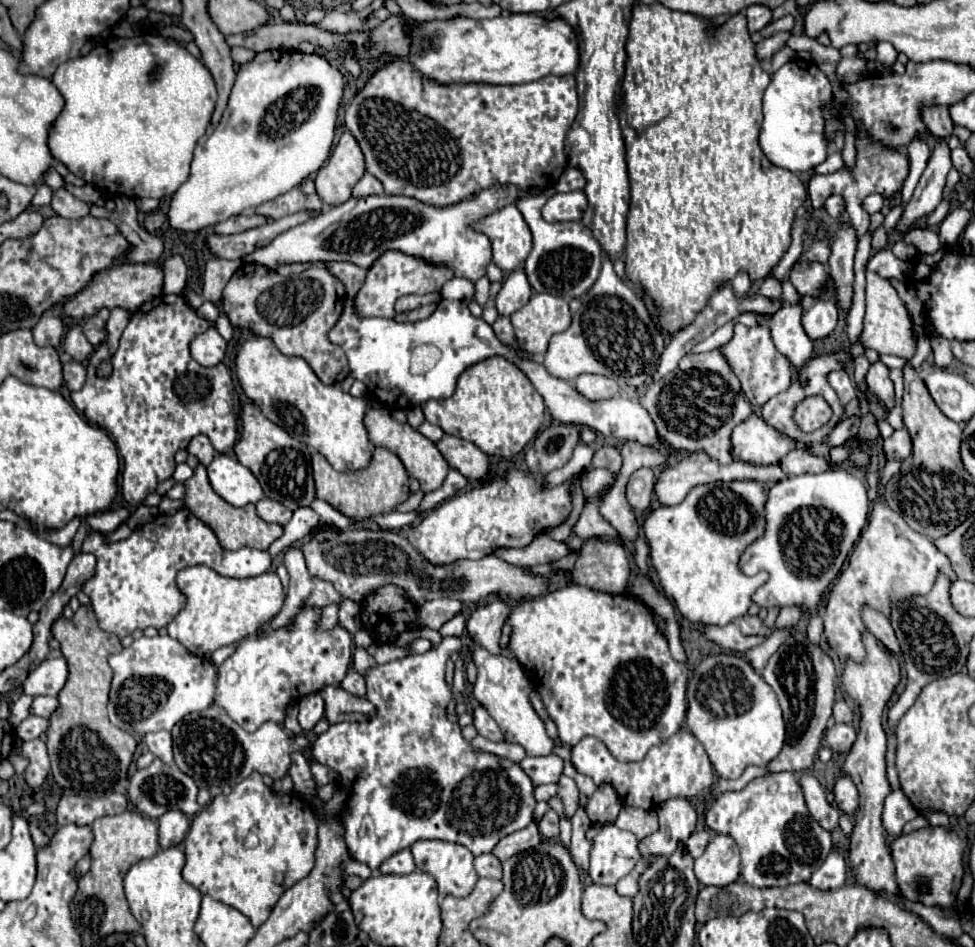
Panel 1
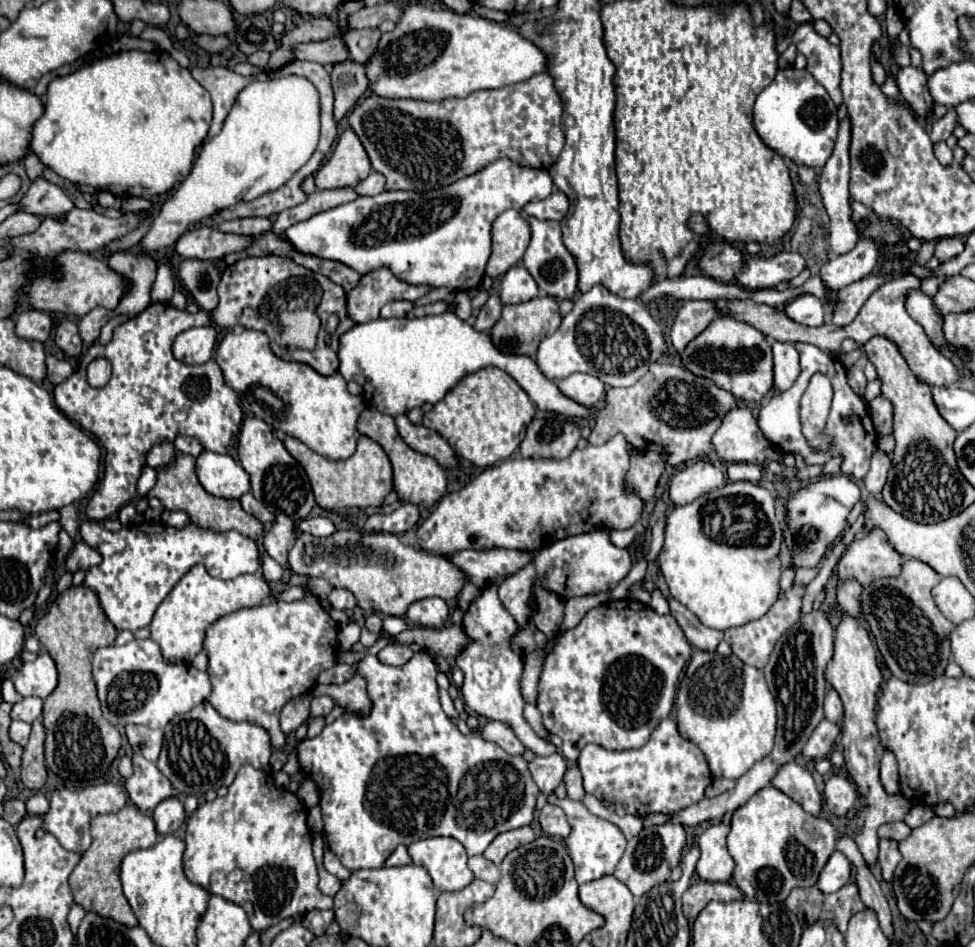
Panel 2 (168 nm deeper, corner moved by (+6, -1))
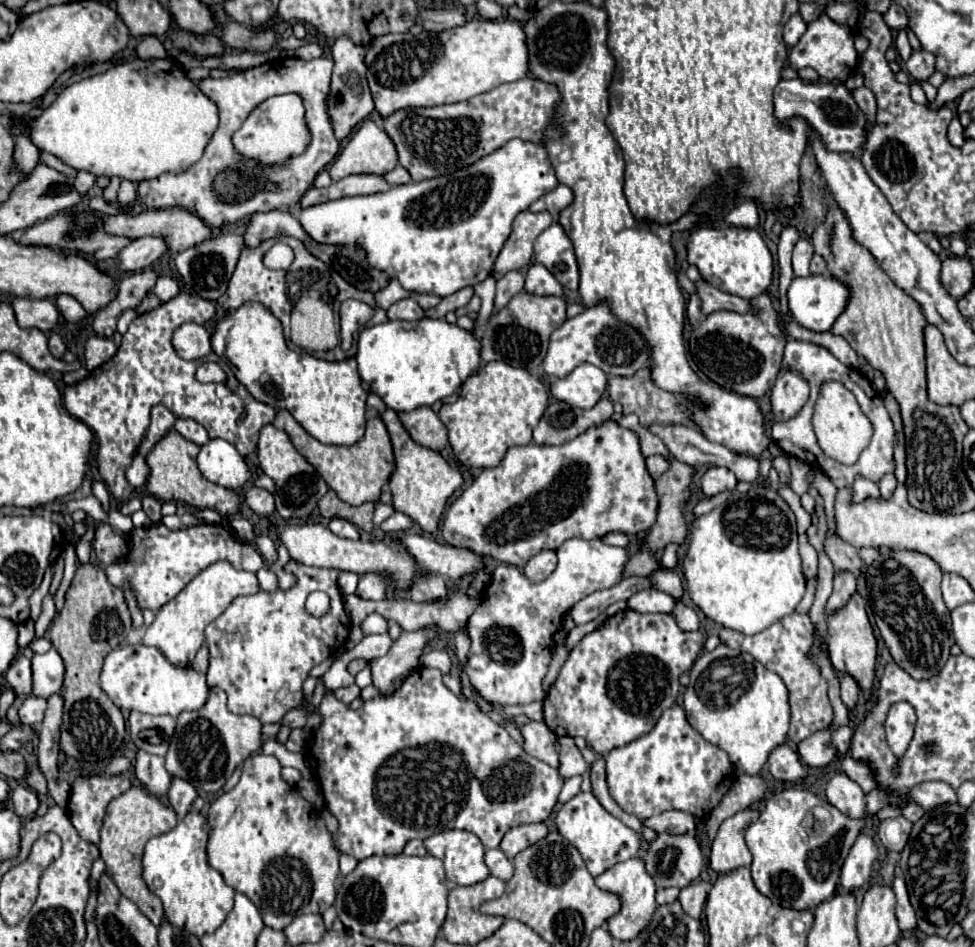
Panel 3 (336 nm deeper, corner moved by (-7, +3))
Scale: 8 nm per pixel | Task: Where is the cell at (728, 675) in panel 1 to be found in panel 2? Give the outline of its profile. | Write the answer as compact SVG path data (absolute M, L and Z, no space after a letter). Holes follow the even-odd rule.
M695 651L679 683L675 709L679 733L699 745L713 777L739 779L773 749L775 699L767 689L763 671L745 665L735 655L723 657L719 653Z

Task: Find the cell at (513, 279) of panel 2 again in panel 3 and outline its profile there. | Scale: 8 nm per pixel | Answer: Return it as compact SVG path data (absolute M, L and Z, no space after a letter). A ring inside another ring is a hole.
M534 263L528 271L526 271L526 287L524 287L528 293L534 293L534 295L556 295L556 297L562 297L564 295L564 287L552 277L552 273Z

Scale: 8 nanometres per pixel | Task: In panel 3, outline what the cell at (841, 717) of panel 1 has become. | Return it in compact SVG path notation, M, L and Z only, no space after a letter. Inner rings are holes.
M844 673L844 675L840 677L840 693L842 693L844 705L846 705L848 709L852 709L852 707L856 705L856 701L858 701L858 695L860 695L860 687L858 687L856 679Z

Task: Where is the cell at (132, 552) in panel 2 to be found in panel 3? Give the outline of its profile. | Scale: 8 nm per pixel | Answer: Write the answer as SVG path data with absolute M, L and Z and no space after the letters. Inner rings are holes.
M160 525L134 529L130 533L130 553L120 563L106 567L106 575L108 581L118 587L122 587L124 581L130 581L136 591L138 605L158 611L164 603L174 599L202 569L216 561L228 561L236 569L252 573L264 567L262 555L256 551L256 547L236 541L232 531L224 525L198 525L178 531L170 531L168 527Z

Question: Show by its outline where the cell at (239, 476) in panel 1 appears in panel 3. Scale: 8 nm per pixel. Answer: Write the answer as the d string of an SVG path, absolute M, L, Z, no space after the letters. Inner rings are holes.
M210 439L198 453L198 469L202 475L226 489L240 489L250 481L244 457L224 439Z

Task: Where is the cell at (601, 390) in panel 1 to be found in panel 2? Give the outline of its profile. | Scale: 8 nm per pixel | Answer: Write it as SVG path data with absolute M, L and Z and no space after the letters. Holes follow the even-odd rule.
M573 373L561 381L557 381L559 389L563 395L567 395L569 399L593 407L599 401L603 401L603 393L605 393L605 385L603 381L599 381L597 377L591 377L587 373Z

